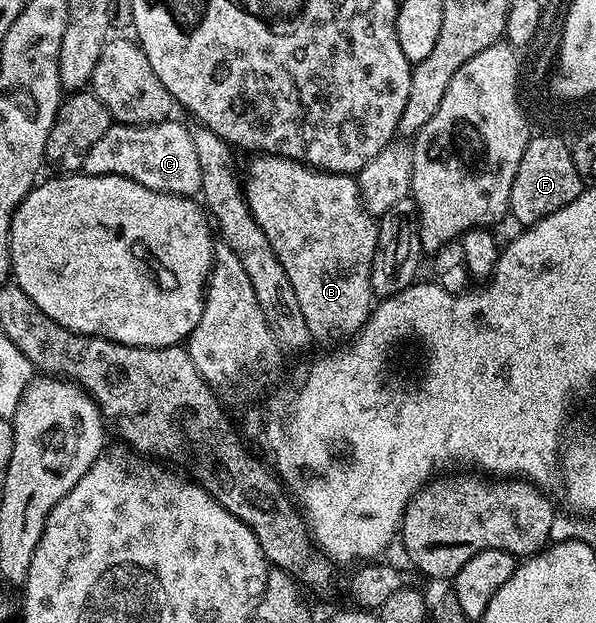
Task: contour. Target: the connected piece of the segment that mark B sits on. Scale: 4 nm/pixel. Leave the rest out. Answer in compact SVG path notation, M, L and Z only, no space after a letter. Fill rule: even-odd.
M257 155L253 162L249 165L249 174L244 175L243 177L243 188L245 194L245 201L249 205L250 213L254 217L255 223L259 225L259 227L263 231L263 235L267 237L270 243L270 247L273 249L274 255L277 257L279 263L282 264L283 271L286 272L287 279L289 280L289 285L291 290L295 293L295 299L298 300L298 305L300 311L303 313L303 317L306 320L306 325L310 329L312 336L314 338L318 337L345 337L341 339L349 339L354 335L361 332L361 329L367 323L367 319L369 318L371 310L375 305L375 298L373 292L371 291L371 263L373 262L373 256L375 255L375 247L377 246L377 230L379 228L378 222L374 220L374 218L369 216L369 213L365 210L365 205L361 201L361 190L357 188L356 180L352 176L346 175L344 173L326 173L319 169L310 169L309 166L301 164L299 161L288 161L285 157L271 157L268 155Z

